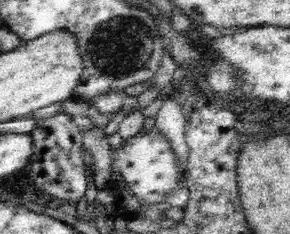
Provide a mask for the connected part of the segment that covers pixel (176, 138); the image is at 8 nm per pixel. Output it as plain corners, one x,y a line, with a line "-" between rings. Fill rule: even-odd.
169,97
167,102
164,102
162,108
155,117
155,127
162,132
164,139
168,141
172,152
178,157
178,169
185,176
187,161
189,158
190,149
185,142
185,127
187,121
183,114
181,106
177,104
173,97

